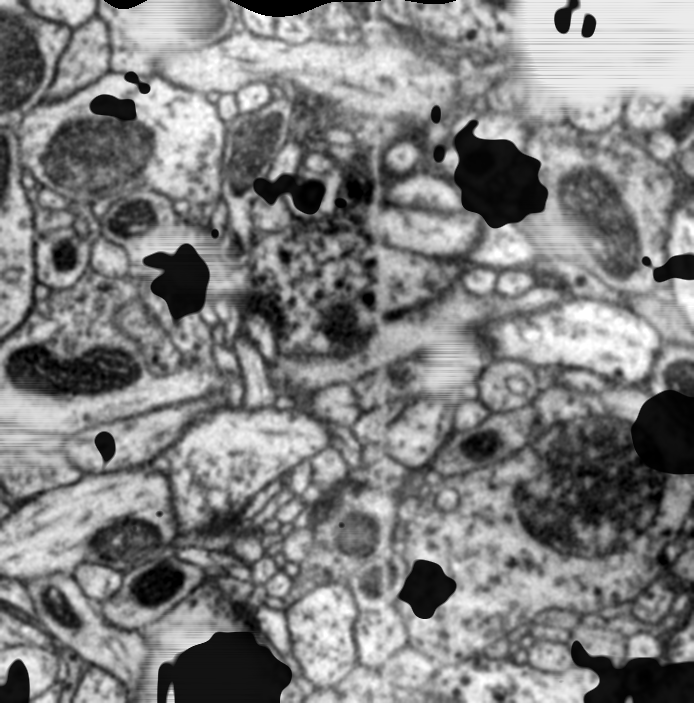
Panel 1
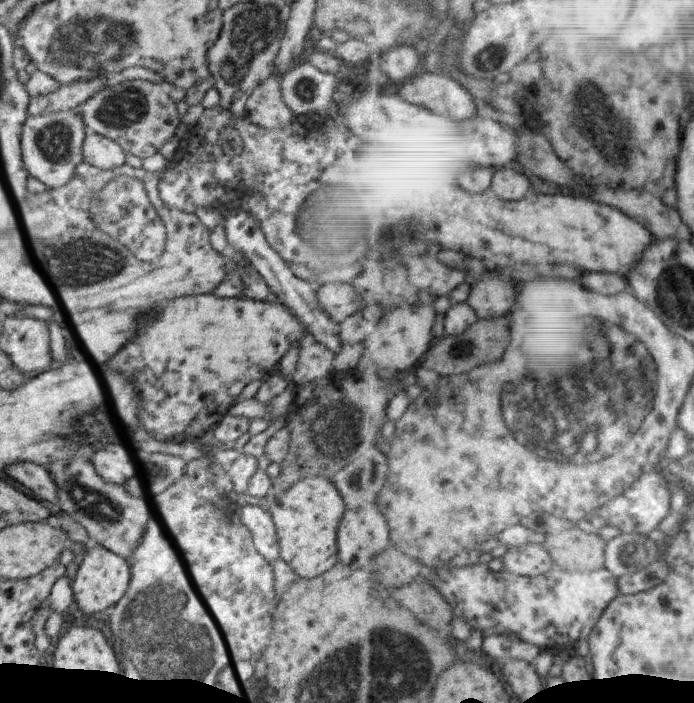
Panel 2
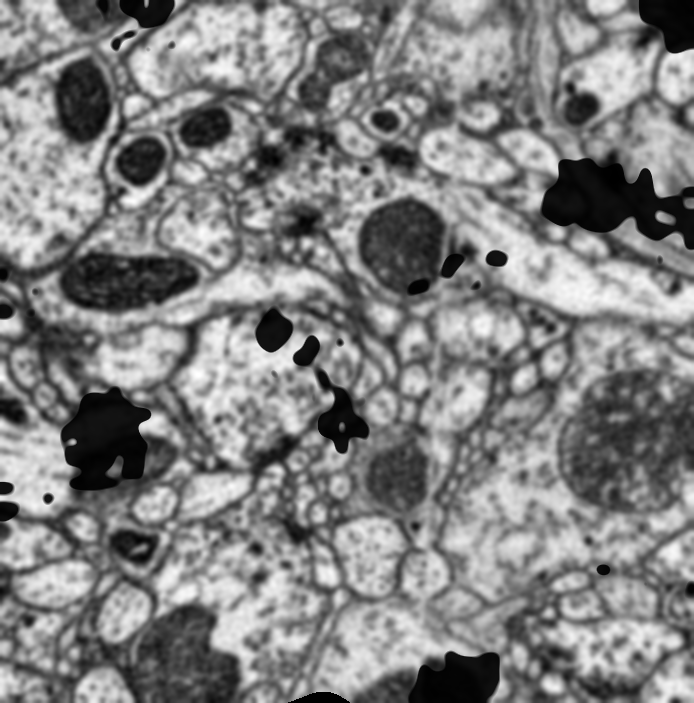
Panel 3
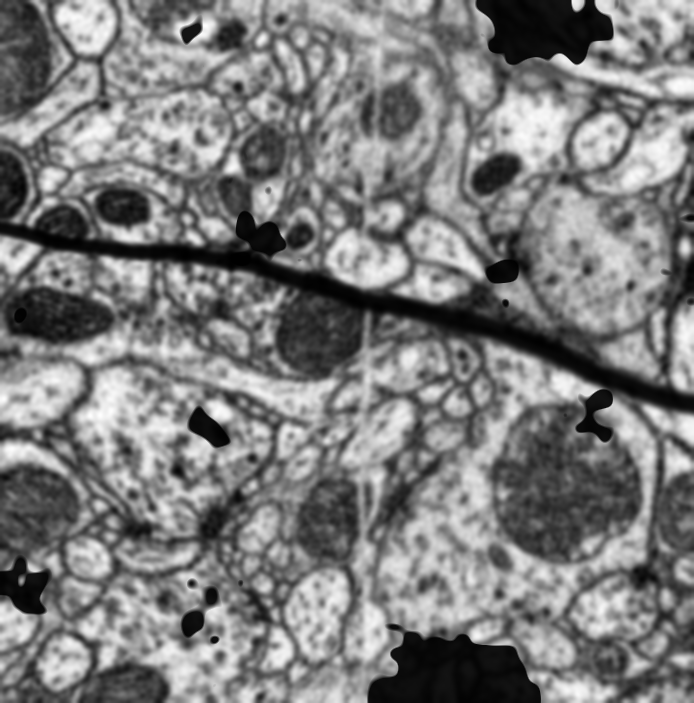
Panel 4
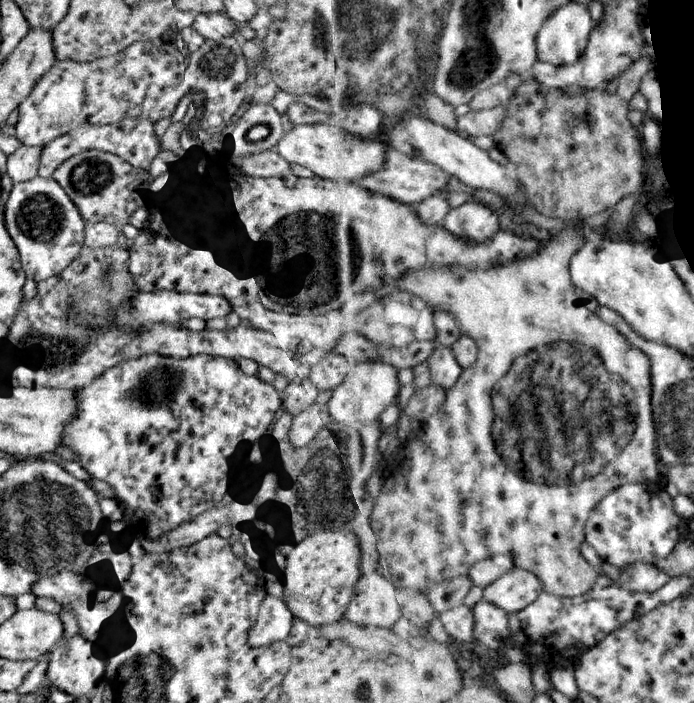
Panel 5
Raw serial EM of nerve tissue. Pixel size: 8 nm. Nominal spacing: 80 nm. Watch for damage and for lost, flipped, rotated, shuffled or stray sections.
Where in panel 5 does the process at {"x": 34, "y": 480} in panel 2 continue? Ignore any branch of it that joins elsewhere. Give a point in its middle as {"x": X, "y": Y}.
{"x": 179, "y": 670}

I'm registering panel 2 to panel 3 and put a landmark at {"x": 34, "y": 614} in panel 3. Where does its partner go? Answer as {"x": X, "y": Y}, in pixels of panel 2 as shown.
{"x": 9, "y": 579}

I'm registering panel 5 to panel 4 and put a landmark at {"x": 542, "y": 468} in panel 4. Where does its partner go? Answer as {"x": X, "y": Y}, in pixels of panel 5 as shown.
{"x": 534, "y": 403}

